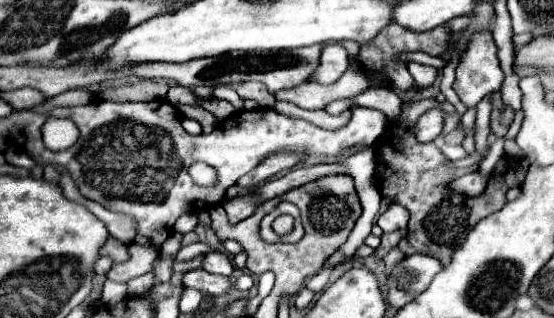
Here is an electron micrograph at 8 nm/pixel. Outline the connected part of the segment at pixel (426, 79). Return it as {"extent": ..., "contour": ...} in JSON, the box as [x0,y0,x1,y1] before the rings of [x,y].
{"extent":[408,63,438,87],"contour":[[[408,63],[408,71],[414,77],[414,81],[416,81],[418,87],[432,85],[434,79],[436,79],[436,73],[438,73],[438,69],[428,67],[428,65],[418,65],[418,63]]]}

